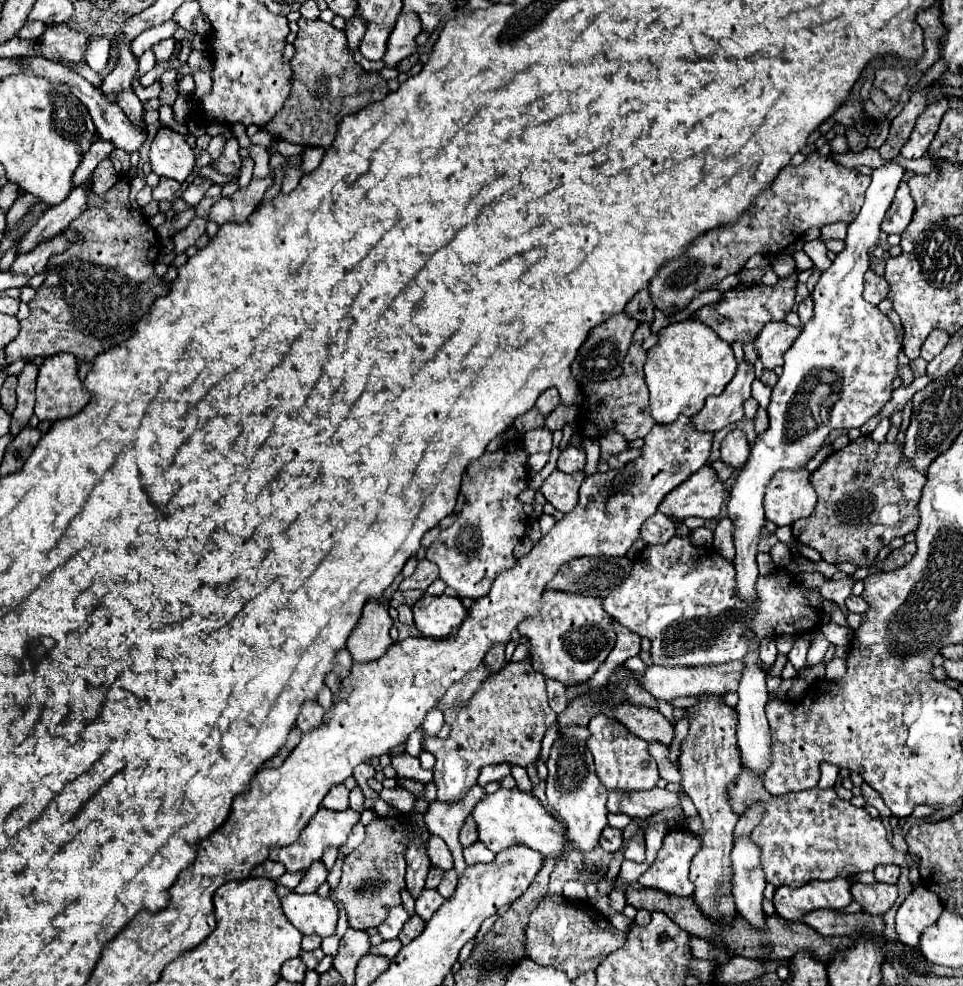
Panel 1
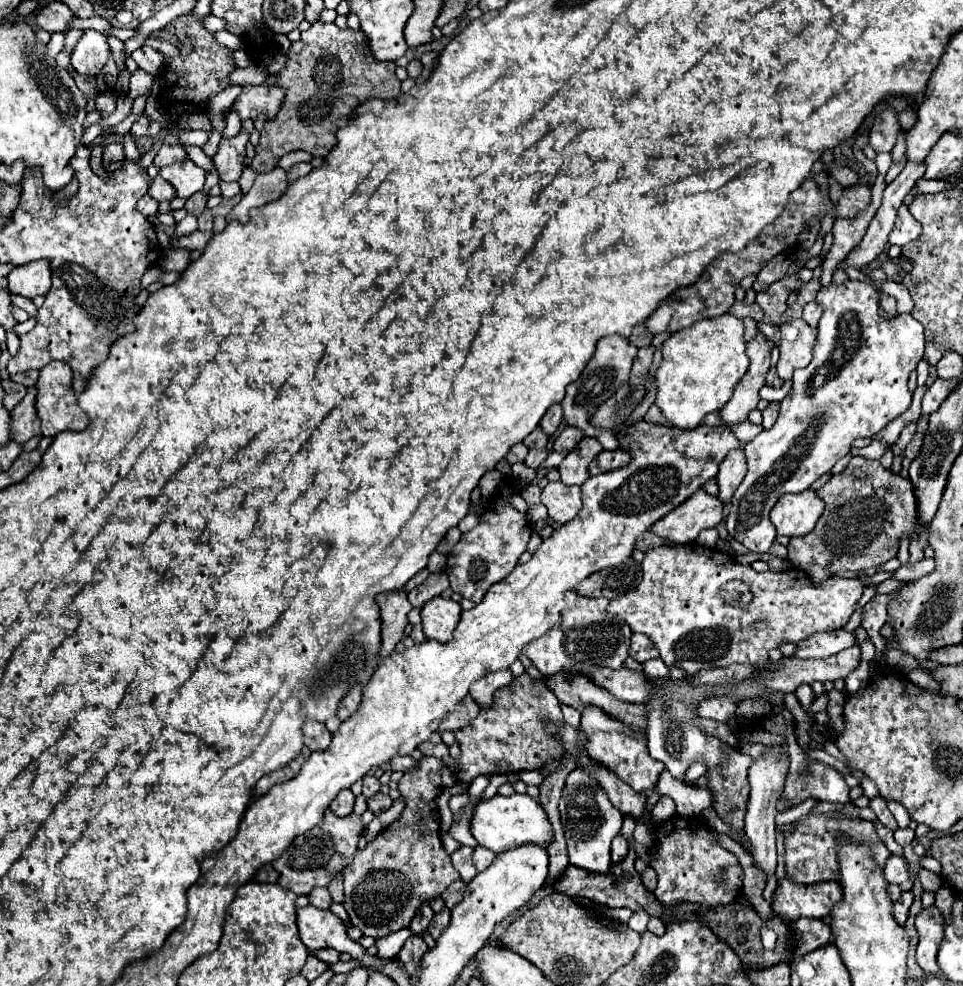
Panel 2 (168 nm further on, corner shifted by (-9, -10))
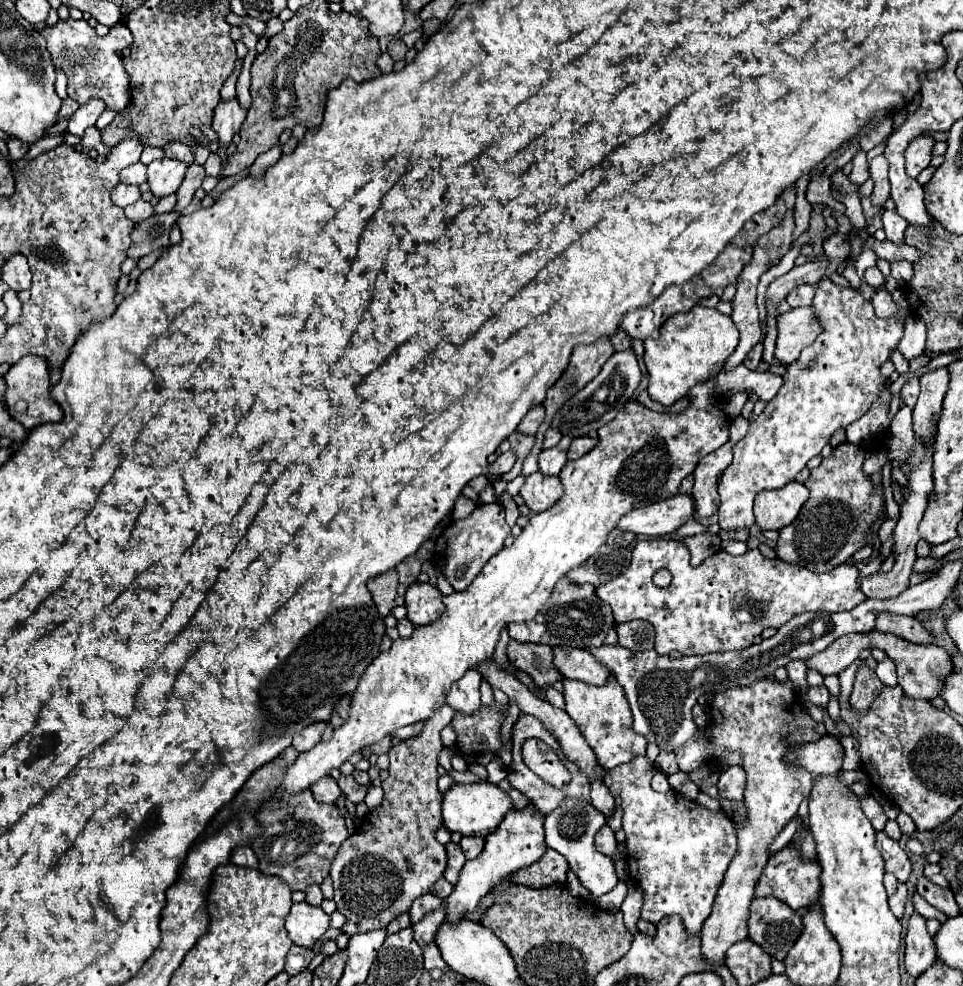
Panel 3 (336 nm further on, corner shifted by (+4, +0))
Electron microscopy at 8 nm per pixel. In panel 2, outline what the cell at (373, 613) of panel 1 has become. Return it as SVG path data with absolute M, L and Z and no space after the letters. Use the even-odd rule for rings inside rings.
M395 590L395 592L383 592L377 596L377 604L381 608L381 638L383 638L383 648L381 648L381 658L387 658L397 642L403 638L403 630L407 626L407 614L413 608L407 600L405 590Z

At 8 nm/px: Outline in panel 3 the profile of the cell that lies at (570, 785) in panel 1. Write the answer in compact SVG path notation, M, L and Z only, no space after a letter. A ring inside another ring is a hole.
M566 798L556 810L546 814L546 820L544 820L546 846L554 848L568 860L568 864L574 870L574 874L578 876L578 880L582 882L582 886L586 886L590 890L592 896L602 896L602 894L610 892L618 882L612 858L600 854L594 844L598 828L602 828L604 824L606 824L604 814L582 798Z

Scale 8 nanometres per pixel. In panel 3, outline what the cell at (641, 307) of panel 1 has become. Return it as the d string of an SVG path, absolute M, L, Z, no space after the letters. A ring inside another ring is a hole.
M618 328L618 332L614 336L610 336L610 340L612 340L612 344L614 344L616 350L626 350L632 344L632 338L626 336L626 332L622 328Z

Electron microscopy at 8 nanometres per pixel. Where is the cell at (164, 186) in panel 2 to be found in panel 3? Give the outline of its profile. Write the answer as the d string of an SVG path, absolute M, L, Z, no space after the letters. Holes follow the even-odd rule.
M136 162L136 164L132 164L130 168L124 168L124 170L120 172L120 180L126 182L126 184L136 184L136 186L144 184L144 182L148 180L148 178L146 178L146 166L140 164L140 162Z

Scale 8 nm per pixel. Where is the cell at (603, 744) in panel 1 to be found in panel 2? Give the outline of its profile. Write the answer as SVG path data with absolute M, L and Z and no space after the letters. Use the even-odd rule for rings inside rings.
M585 706L581 712L579 730L583 730L587 734L587 746L585 748L587 748L589 756L593 760L597 760L599 764L603 764L613 774L617 774L635 792L643 792L643 790L653 788L657 784L657 778L665 766L661 762L655 762L649 756L645 734L639 728L621 724L617 718L607 716L607 712L599 710L597 706Z

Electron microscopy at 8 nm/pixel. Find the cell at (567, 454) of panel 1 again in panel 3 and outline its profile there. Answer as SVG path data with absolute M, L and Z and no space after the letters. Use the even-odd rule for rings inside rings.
M562 436L562 440L556 446L548 448L548 450L544 450L540 454L540 462L538 464L540 464L540 472L542 474L550 474L550 476L554 474L556 476L566 466L566 462L568 462L566 452L568 452L572 440L574 440L574 436Z

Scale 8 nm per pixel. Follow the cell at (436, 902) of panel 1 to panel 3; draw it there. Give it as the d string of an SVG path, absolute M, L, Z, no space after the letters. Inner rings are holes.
M436 908L434 912L428 912L420 922L416 922L416 924L412 926L412 930L414 930L414 940L416 940L418 944L432 942L442 922L444 922L444 908Z

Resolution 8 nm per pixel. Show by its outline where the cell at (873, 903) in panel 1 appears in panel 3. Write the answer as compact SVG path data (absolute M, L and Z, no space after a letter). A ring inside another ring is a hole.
M898 884L896 888L896 894L890 896L890 910L896 918L902 918L904 914L904 904L906 904L906 886L904 884Z

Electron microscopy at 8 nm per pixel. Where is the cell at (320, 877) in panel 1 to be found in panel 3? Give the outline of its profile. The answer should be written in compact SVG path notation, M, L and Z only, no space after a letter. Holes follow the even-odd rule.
M310 885L306 888L306 902L312 906L320 906L324 899L319 885Z

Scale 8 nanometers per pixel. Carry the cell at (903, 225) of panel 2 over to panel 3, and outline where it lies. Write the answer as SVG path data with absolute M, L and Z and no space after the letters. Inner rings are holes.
M884 210L882 212L882 222L884 222L884 232L886 238L892 242L902 242L904 240L904 230L908 228L908 222L896 212L896 210Z

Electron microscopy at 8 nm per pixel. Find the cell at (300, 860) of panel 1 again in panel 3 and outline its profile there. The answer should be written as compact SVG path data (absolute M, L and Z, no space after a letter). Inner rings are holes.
M310 790L294 794L294 796L284 796L284 800L280 802L278 808L264 806L262 812L258 814L258 822L262 824L264 832L262 832L262 836L258 836L252 842L252 850L256 852L256 856L260 860L260 870L264 874L268 874L268 876L282 878L288 884L288 888L302 890L302 892L310 884L322 884L322 880L328 876L330 860L336 856L340 844L350 836L338 806L336 804L320 804L320 802L316 802L312 798Z

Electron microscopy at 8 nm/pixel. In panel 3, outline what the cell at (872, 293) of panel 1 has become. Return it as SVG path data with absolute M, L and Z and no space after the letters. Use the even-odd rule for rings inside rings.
M878 290L874 296L872 296L872 306L874 306L874 312L876 312L876 316L882 316L882 318L886 318L886 316L890 316L890 314L894 314L896 312L896 302L892 300L892 296L890 296L890 292L886 292L886 290Z

